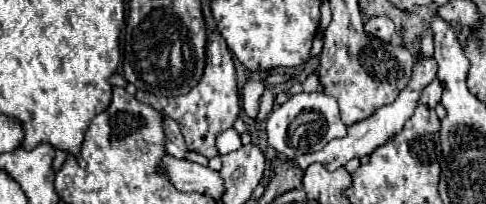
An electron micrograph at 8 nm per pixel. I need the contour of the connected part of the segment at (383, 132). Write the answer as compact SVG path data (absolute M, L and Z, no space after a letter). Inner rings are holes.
M421 55L421 59L419 59L419 61L415 63L415 67L413 67L413 77L411 77L409 85L399 93L399 97L397 97L391 105L385 105L385 107L377 109L371 117L367 117L367 119L363 119L363 121L359 121L359 123L353 123L353 125L349 127L349 133L347 133L343 139L333 139L333 141L329 141L321 151L317 151L317 153L307 153L307 155L301 155L301 157L297 157L297 159L291 159L293 165L299 165L299 169L305 171L311 163L317 161L317 163L325 165L325 169L333 171L333 169L343 167L343 165L345 165L349 159L353 159L353 157L371 155L379 145L387 143L395 133L399 133L399 131L403 129L405 121L413 115L413 111L415 111L415 107L417 107L417 101L419 101L419 95L421 95L423 87L429 85L435 77L437 77L437 63L435 63L435 59L427 59L427 57Z

